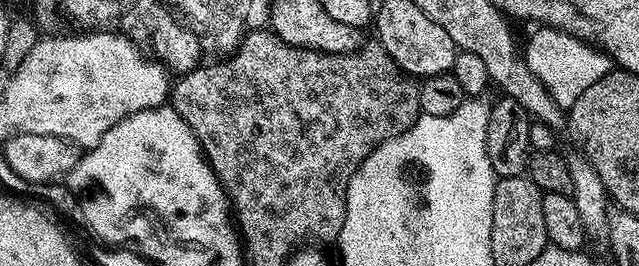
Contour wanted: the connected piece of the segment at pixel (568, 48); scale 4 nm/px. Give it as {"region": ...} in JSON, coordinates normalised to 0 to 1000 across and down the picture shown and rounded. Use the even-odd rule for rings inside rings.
{"region":[[[845,102],[831,139],[823,184],[820,180],[818,226],[839,293],[840,312],[854,335],[858,361],[876,398],[887,410],[923,335],[923,320],[936,308],[944,282],[959,263],[961,241],[944,192],[914,162],[884,117]]]}

